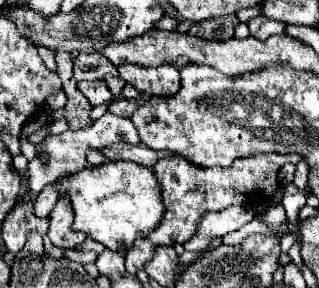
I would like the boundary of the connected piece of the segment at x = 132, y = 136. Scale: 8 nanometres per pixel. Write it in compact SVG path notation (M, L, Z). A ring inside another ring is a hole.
M104 113L96 123L84 127L84 129L78 129L78 131L66 131L62 135L54 135L54 137L48 137L44 141L44 147L42 151L48 151L50 159L48 159L48 165L42 165L40 159L32 159L28 163L28 173L30 173L30 189L34 193L34 197L40 193L40 189L54 181L56 177L60 177L62 173L76 173L80 169L86 167L86 153L90 149L104 149L112 143L120 143L120 141L126 141L126 143L132 143L132 145L138 145L140 143L140 137L138 137L138 131L134 127L134 123L130 119L124 119L124 117L118 117L118 115L110 115L110 113Z

